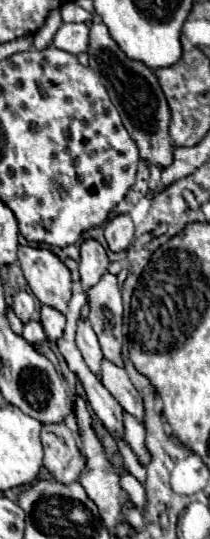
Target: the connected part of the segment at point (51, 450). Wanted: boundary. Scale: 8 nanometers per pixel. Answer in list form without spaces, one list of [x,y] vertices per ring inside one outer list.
[[[58,422],[52,426],[42,426],[42,446],[44,446],[44,466],[52,472],[54,480],[70,484],[78,480],[84,468],[84,454],[80,454],[78,432],[70,424]]]

